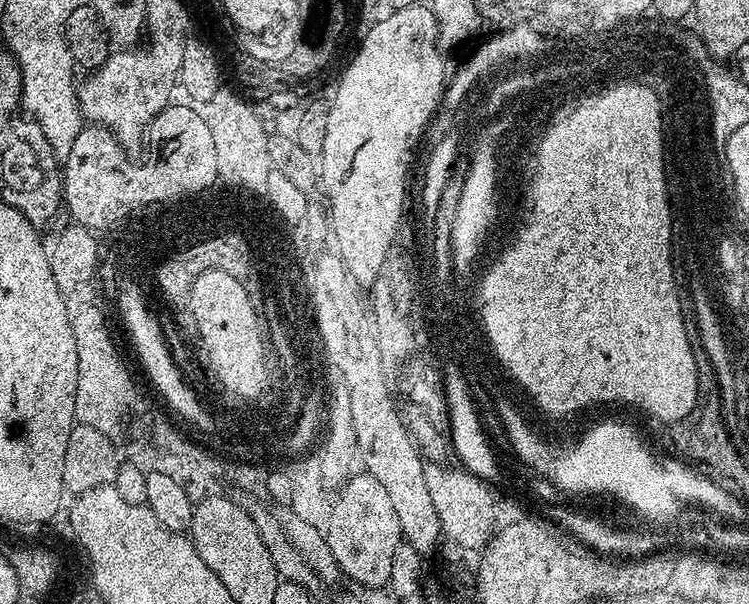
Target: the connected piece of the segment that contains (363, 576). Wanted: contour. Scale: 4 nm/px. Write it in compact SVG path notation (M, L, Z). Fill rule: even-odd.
M363 470L349 475L336 500L334 514L330 514L326 537L341 573L349 576L352 584L360 584L363 588L385 587L390 578L394 546L402 543L398 517L386 495L386 486L381 486L378 478Z

